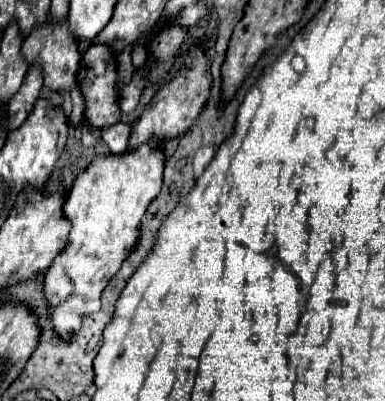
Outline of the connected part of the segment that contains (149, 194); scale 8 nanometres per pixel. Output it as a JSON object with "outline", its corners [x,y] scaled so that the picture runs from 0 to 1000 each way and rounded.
{"outline":[[[384,354],[322,384],[249,389],[239,409],[197,439],[166,509],[166,539],[187,554],[177,608],[114,688],[119,738],[135,758],[135,798],[166,848],[208,818],[223,783],[260,773],[265,723],[343,628],[358,599],[364,549],[416,479],[426,404],[416,354]]]}

